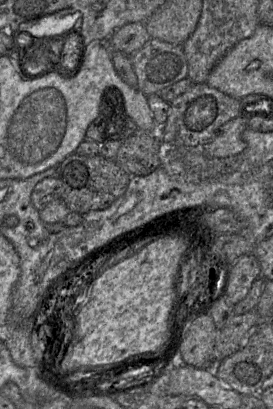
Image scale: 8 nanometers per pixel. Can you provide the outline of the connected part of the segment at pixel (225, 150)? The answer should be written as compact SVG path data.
M239 115L223 124L215 137L201 149L211 158L238 155L246 148L246 143L242 139L242 133L246 128L247 117Z

